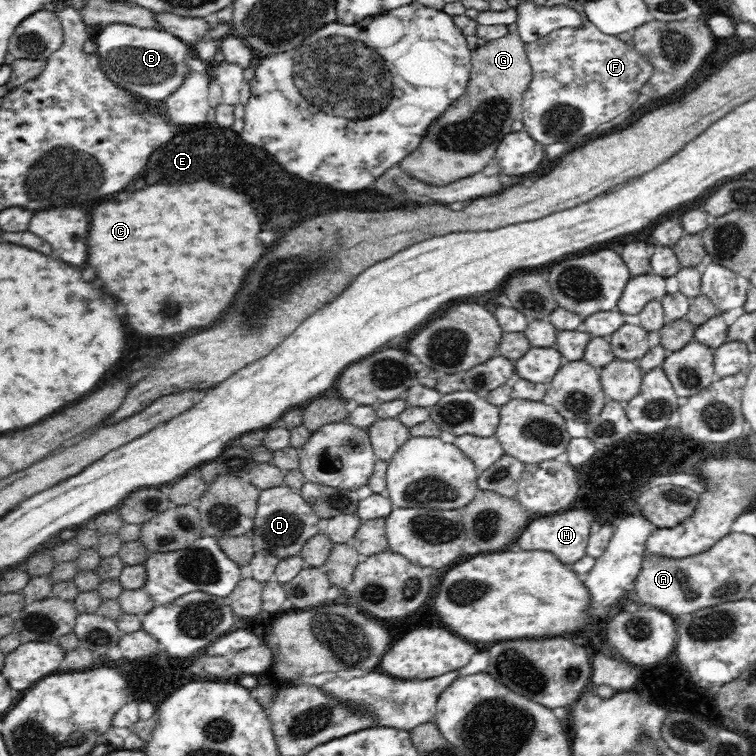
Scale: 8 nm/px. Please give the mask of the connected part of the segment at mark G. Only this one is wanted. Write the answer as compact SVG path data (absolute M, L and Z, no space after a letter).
M514 22L508 24L507 27L508 32L504 36L487 41L484 46L471 51L471 76L464 94L459 96L452 106L448 107L439 118L436 118L428 126L426 136L420 140L416 150L413 150L412 154L408 154L408 158L398 162L397 166L400 166L408 176L420 178L420 180L436 184L436 186L446 186L450 182L456 182L460 178L480 172L494 158L494 152L496 152L500 140L513 132L512 123L522 119L523 92L526 92L529 87L533 73L517 24Z

